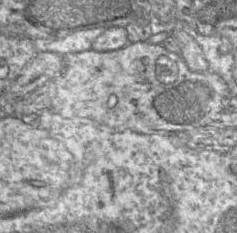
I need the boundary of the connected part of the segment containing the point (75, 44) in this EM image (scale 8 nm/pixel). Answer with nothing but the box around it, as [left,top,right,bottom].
[33,27,106,56]

